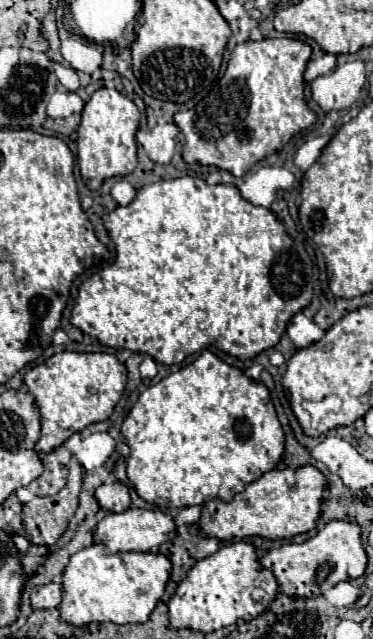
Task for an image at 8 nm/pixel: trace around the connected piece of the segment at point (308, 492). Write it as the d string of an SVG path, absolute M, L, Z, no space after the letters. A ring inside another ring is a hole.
M303 465L297 469L273 469L247 485L247 489L237 493L233 501L225 503L221 499L211 499L205 503L197 525L207 537L217 537L221 541L233 541L251 535L261 535L267 539L289 539L297 533L315 529L325 485L325 475L313 465Z

